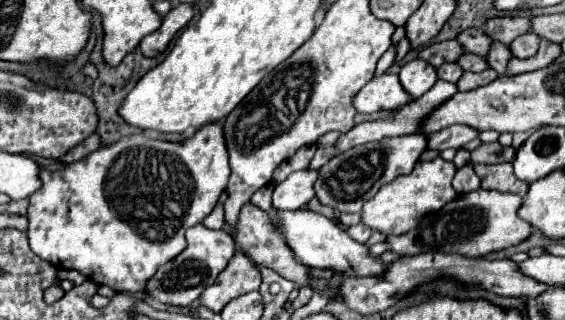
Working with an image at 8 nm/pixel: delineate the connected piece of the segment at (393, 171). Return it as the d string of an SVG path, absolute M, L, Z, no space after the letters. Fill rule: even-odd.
M412 134L412 136L396 136L388 140L368 142L364 146L340 152L318 170L318 180L314 182L316 198L324 206L330 206L340 212L360 212L362 202L370 200L384 184L390 184L398 176L412 172L414 164L424 152L424 144L426 144L424 134Z

